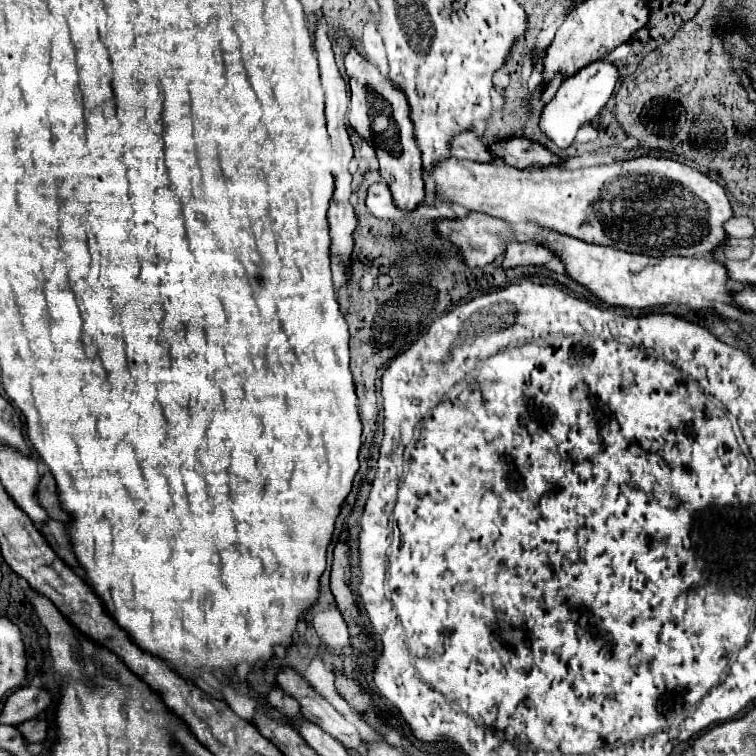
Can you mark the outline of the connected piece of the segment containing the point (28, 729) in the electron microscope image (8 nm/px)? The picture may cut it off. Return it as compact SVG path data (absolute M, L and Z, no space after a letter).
M31 719L31 721L25 721L17 727L29 743L41 743L47 739L47 733L49 733L49 725L43 719Z

